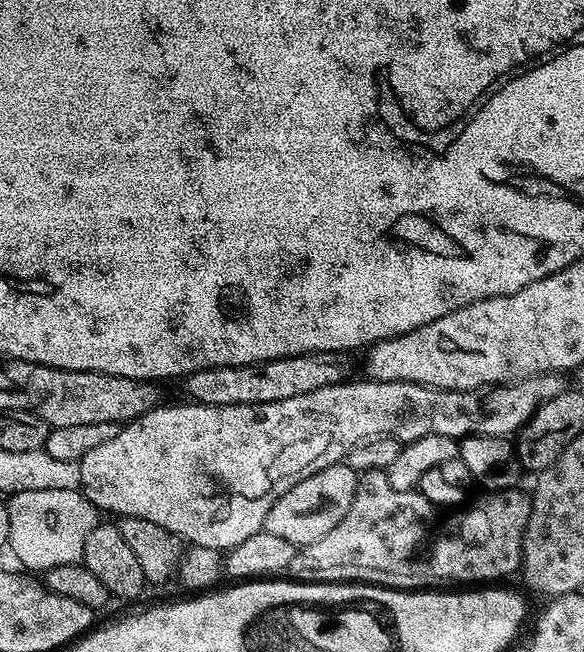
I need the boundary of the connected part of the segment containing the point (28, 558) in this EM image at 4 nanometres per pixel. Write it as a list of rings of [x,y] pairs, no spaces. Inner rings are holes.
[[[22,490],[11,493],[7,506],[7,547],[12,548],[21,569],[43,574],[54,566],[70,566],[83,561],[86,538],[90,538],[90,530],[98,523],[98,509],[85,498],[83,491]]]

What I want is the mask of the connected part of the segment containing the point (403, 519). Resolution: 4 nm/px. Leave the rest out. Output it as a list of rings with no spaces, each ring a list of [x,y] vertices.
[[[377,470],[365,472],[356,481],[356,493],[354,502],[350,502],[350,510],[346,510],[346,518],[330,530],[330,534],[325,534],[318,538],[318,542],[306,544],[296,549],[296,557],[290,562],[287,575],[297,582],[307,582],[309,584],[374,584],[381,588],[395,588],[397,590],[436,590],[441,586],[480,586],[485,582],[500,582],[503,576],[508,576],[512,571],[520,568],[520,557],[524,555],[524,531],[530,518],[532,509],[532,497],[527,491],[520,492],[519,487],[505,488],[503,490],[492,490],[487,494],[480,494],[473,504],[468,504],[465,508],[460,508],[457,512],[439,512],[420,490],[394,490],[390,486],[390,478],[387,471]]]

